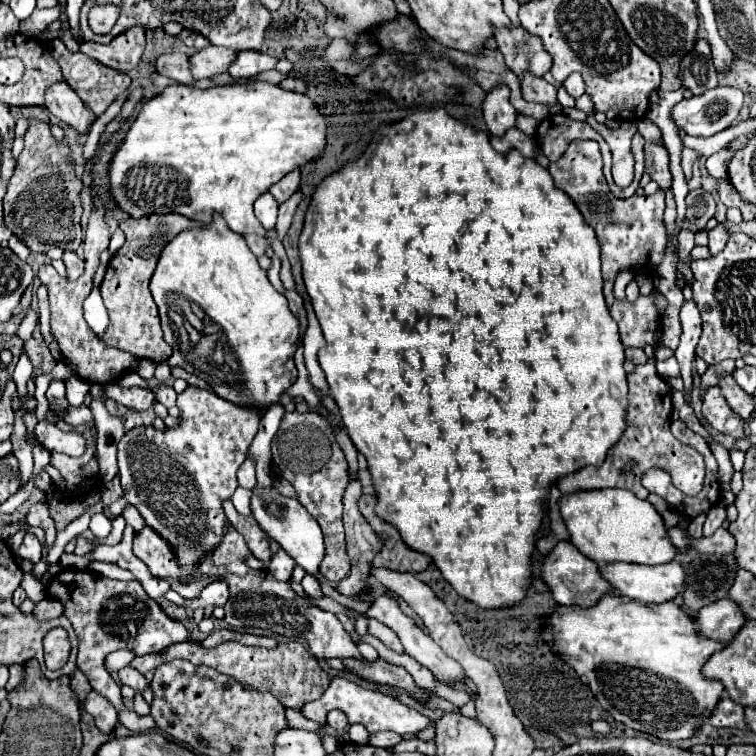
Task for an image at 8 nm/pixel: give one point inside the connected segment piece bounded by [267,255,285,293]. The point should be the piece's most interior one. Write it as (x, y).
(273, 273)

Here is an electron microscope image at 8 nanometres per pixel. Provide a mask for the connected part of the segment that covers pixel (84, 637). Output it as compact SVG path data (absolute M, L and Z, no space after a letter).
M65 569L57 573L47 589L53 589L51 599L63 603L63 615L73 623L73 629L79 633L79 657L77 667L89 679L89 685L99 695L107 697L111 705L121 714L120 722L135 733L143 733L156 727L153 718L139 716L128 710L122 699L121 691L104 665L105 655L117 649L135 649L135 653L153 653L161 651L171 643L187 641L187 627L169 617L155 599L151 599L139 581L115 581L103 575L81 571L81 569Z

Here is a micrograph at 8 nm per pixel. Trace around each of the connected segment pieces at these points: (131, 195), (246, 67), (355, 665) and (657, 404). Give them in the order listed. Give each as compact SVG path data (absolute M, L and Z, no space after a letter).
M265 81L217 85L209 89L169 85L143 103L137 119L119 143L109 161L109 191L117 207L133 219L151 213L179 213L199 223L211 223L213 211L217 211L233 231L263 235L259 219L253 215L253 201L263 191L269 191L283 175L301 167L305 161L315 159L323 147L325 121L307 95L285 91L279 85Z
M237 51L235 61L229 67L229 73L233 77L251 77L265 69L273 69L277 63L275 57L269 57L261 51Z
M377 657L373 661L363 659L363 663L359 663L359 659L343 659L343 665L351 673L355 673L355 675L359 675L363 679L369 679L369 681L375 681L375 683L387 683L387 685L393 685L393 687L407 689L419 701L425 701L427 699L425 697L425 691L415 685L413 677L403 667L391 665L385 659L381 659L381 657Z
M655 357L647 359L643 365L635 365L635 369L627 375L629 381L629 405L625 411L627 419L627 429L623 431L619 443L611 447L607 453L607 459L601 467L583 467L567 477L557 479L557 489L561 493L573 493L579 489L603 489L603 487L623 487L633 491L639 499L647 499L649 491L641 485L641 477L653 469L665 469L671 477L673 483L685 493L685 495L697 495L703 487L703 477L705 477L705 463L703 457L691 449L679 443L671 431L671 387L667 381L657 373L655 369Z

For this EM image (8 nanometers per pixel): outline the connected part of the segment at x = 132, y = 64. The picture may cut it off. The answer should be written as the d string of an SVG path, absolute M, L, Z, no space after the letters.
M131 27L131 29L123 31L121 35L113 37L113 41L107 45L83 43L81 51L111 69L129 73L131 69L137 67L137 63L141 61L141 55L145 51L145 29Z

